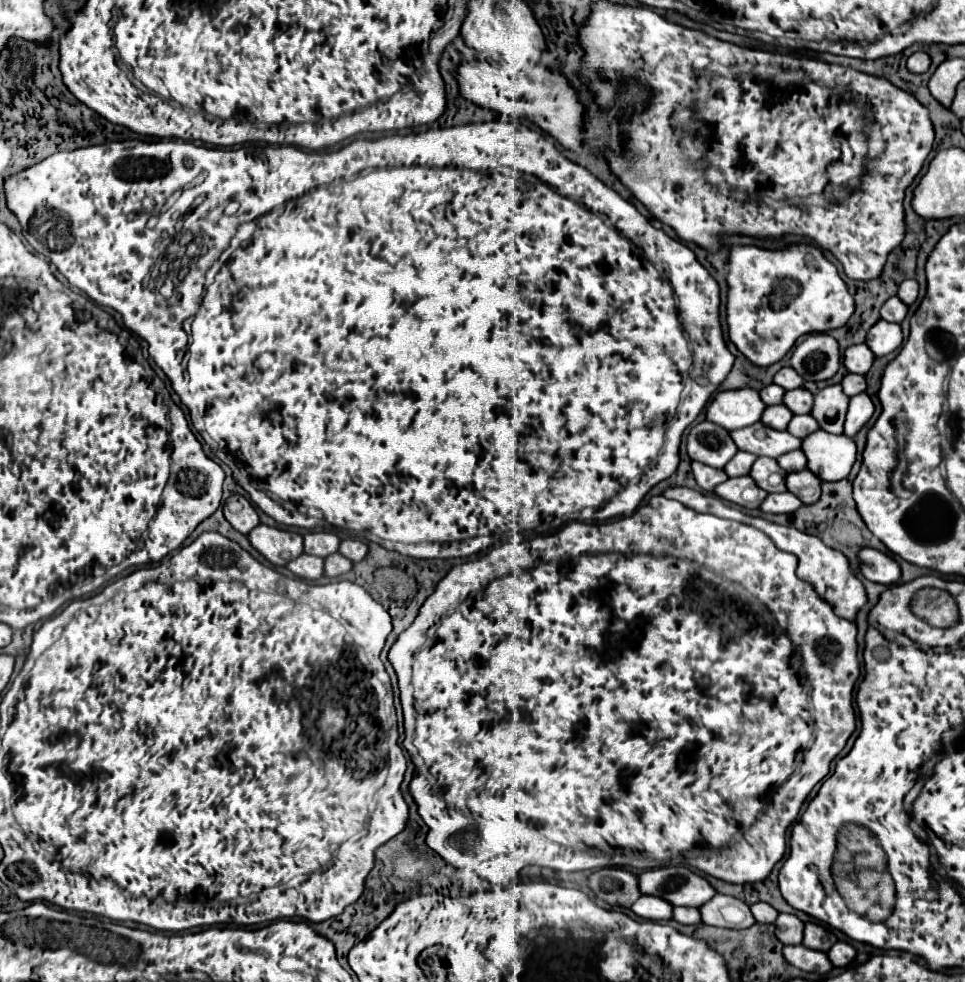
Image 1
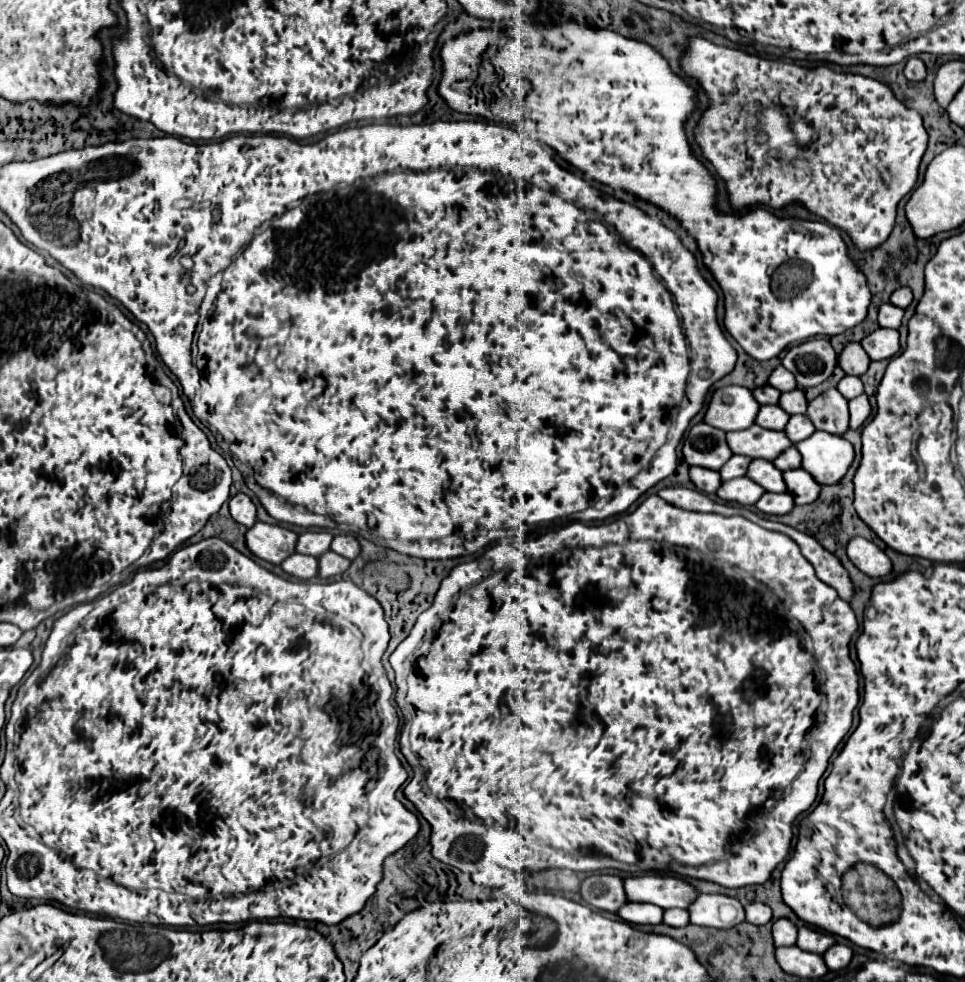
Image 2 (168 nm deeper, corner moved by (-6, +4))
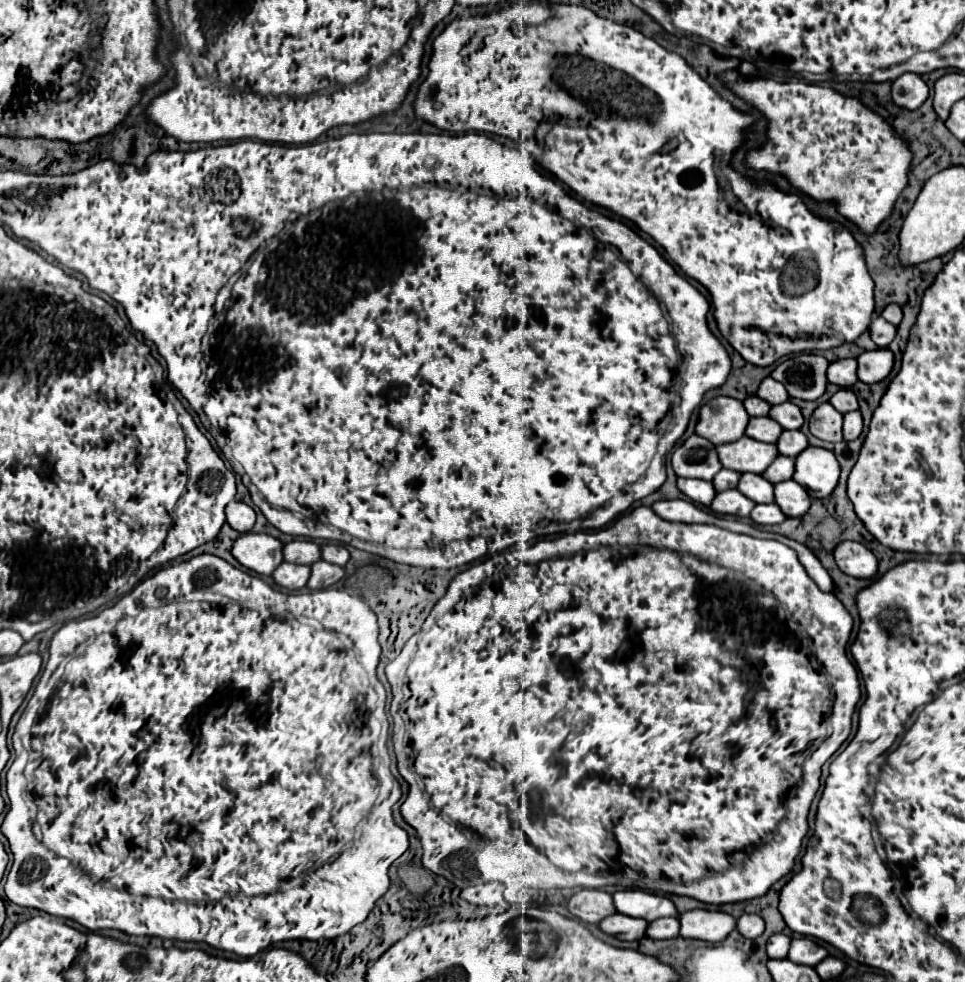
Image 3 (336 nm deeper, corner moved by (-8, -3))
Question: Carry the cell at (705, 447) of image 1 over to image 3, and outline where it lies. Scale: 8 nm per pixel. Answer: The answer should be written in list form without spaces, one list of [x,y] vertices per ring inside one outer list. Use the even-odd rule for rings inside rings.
[[[697,434],[689,436],[673,452],[671,464],[677,476],[701,478],[701,480],[713,480],[715,474],[723,468],[715,446]]]

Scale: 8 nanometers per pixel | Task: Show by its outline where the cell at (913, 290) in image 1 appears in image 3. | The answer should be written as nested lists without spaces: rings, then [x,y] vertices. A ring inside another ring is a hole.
[[[889,304],[885,310],[883,310],[883,314],[881,314],[887,322],[891,322],[891,324],[899,324],[901,322],[901,318],[903,318],[903,310],[901,310],[901,306],[899,304]]]

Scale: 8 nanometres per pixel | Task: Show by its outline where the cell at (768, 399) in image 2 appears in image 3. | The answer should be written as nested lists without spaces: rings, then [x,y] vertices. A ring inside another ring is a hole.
[[[757,396],[747,398],[743,404],[745,404],[745,410],[747,410],[751,416],[767,416],[769,410],[771,410],[771,404],[765,402],[765,400],[761,400],[761,398],[757,398]]]

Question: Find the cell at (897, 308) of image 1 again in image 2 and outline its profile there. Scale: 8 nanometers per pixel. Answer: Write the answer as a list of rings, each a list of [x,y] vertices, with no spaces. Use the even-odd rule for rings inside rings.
[[[885,303],[879,307],[879,325],[885,327],[885,329],[899,329],[901,325],[901,319],[903,319],[903,309],[891,305],[891,303]]]

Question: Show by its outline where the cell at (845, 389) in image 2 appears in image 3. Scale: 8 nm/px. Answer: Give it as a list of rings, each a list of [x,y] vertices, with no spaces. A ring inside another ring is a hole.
[[[841,388],[839,392],[835,392],[833,396],[831,396],[831,400],[829,400],[839,412],[843,412],[843,414],[847,414],[847,412],[851,412],[851,410],[855,410],[855,408],[859,408],[859,404],[857,404],[857,396],[855,396],[855,392],[853,390],[845,390],[845,388]]]

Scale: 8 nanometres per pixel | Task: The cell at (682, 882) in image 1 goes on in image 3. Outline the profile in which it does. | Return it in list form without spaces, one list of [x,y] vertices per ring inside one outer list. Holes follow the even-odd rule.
[[[619,890],[613,894],[613,902],[617,906],[617,912],[633,918],[645,918],[647,922],[663,916],[679,916],[677,906],[669,896],[643,890]]]

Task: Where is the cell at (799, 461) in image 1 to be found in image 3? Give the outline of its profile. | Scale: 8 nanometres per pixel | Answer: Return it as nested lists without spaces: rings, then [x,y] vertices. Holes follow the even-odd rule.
[[[777,456],[773,460],[773,464],[763,472],[763,476],[773,484],[783,482],[783,480],[791,480],[793,474],[795,474],[795,460],[789,456]]]

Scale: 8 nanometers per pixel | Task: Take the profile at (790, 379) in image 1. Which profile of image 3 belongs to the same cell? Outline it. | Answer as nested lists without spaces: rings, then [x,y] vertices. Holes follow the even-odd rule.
[[[767,376],[767,378],[761,382],[761,386],[759,386],[759,390],[757,390],[757,396],[759,396],[759,398],[765,398],[769,404],[783,404],[783,402],[789,400],[789,394],[787,394],[785,386],[783,386],[781,382],[773,380],[771,376]]]

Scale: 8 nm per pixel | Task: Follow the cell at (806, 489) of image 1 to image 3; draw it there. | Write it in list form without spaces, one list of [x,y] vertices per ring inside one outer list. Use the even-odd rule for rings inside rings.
[[[785,480],[781,484],[775,484],[775,504],[781,506],[785,516],[801,518],[803,514],[807,514],[811,498],[801,484],[797,484],[795,480]]]

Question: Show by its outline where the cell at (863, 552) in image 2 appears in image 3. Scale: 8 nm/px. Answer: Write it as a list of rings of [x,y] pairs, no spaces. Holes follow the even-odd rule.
[[[841,542],[833,554],[835,554],[837,566],[853,578],[867,580],[877,574],[877,568],[879,568],[877,558],[873,556],[871,550],[867,550],[859,542]]]

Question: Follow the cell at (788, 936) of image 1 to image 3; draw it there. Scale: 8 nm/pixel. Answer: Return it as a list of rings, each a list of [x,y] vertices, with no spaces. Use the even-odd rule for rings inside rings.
[[[773,934],[767,942],[767,954],[769,958],[787,958],[791,938],[785,934]]]

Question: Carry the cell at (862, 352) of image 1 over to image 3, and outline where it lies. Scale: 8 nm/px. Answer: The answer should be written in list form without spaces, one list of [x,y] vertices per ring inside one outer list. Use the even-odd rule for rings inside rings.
[[[847,358],[847,360],[831,362],[829,368],[827,368],[827,380],[841,386],[841,388],[853,386],[859,380],[857,378],[857,360]]]

